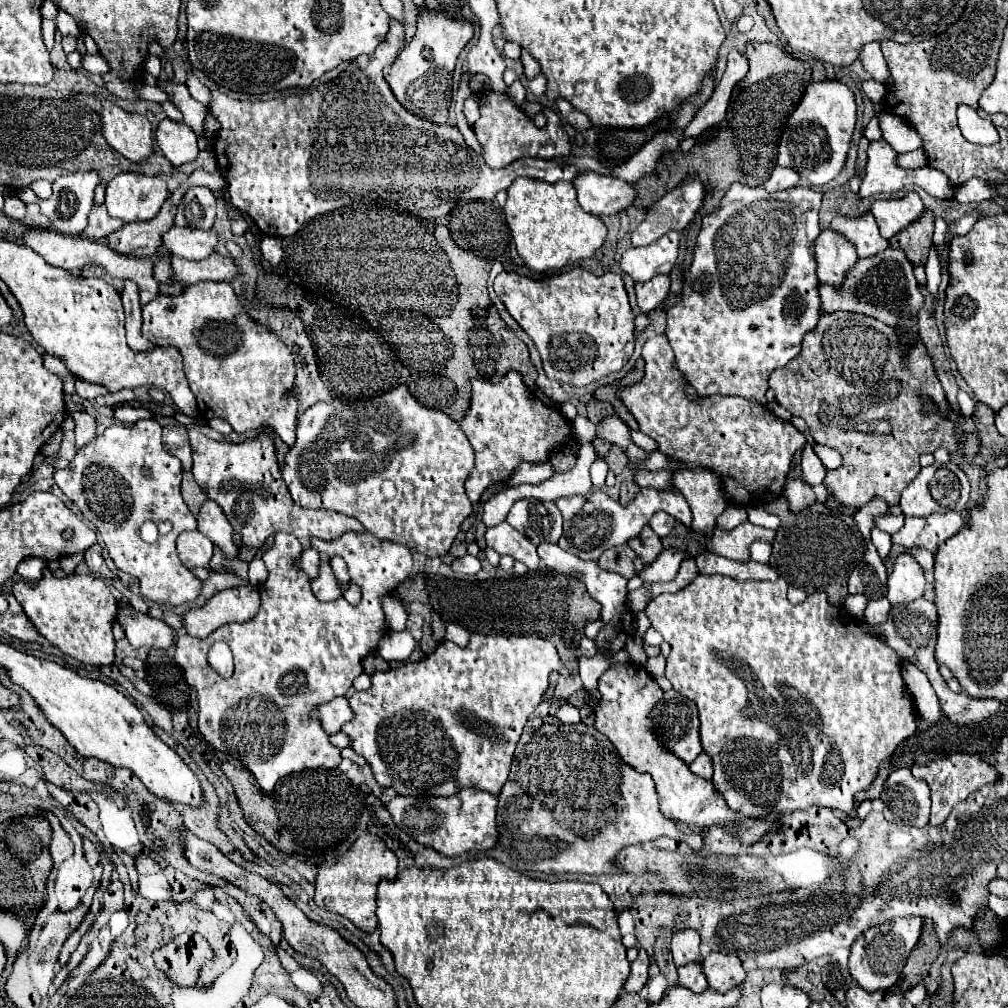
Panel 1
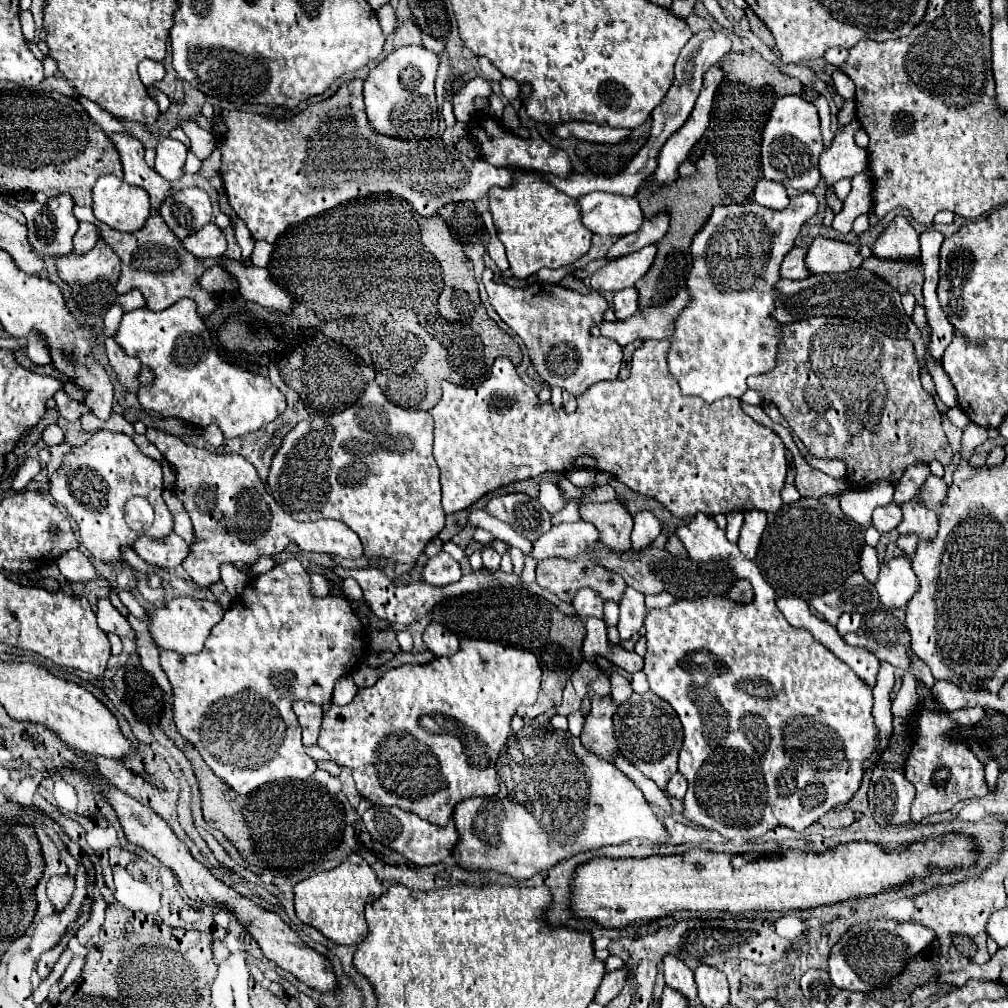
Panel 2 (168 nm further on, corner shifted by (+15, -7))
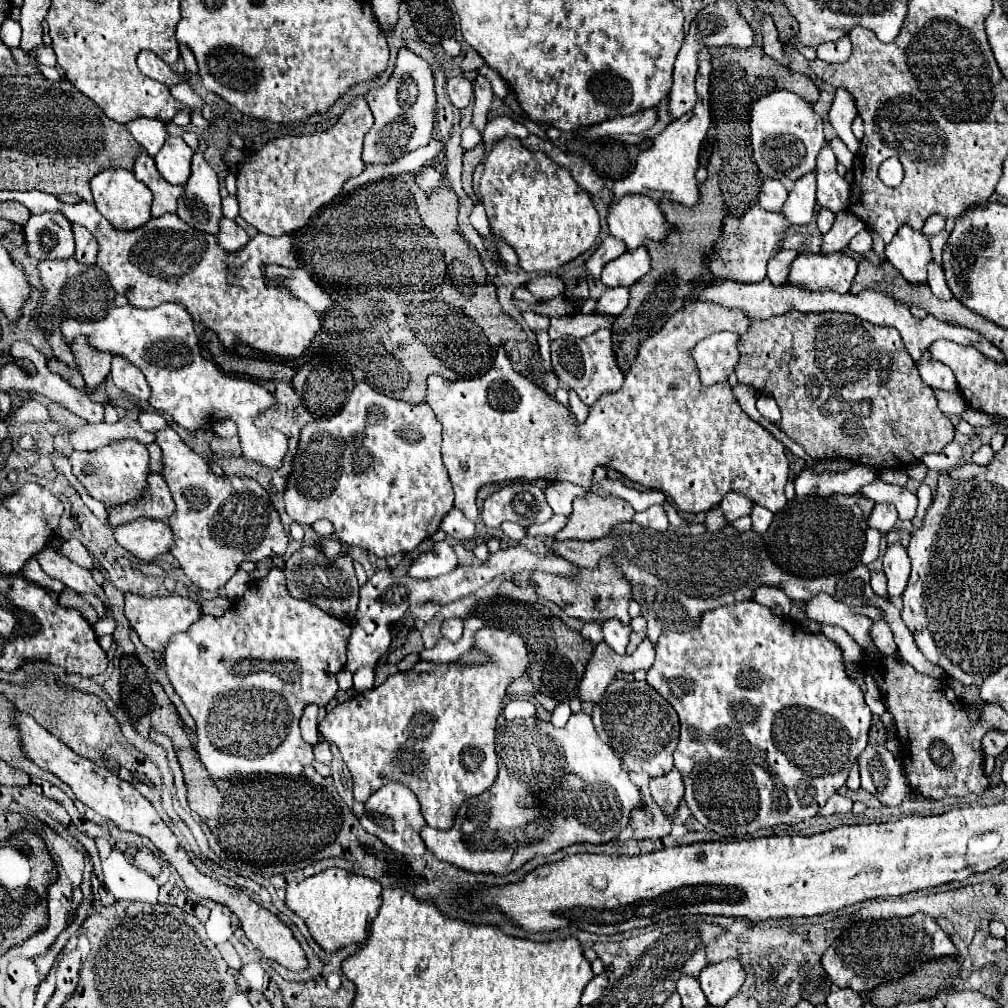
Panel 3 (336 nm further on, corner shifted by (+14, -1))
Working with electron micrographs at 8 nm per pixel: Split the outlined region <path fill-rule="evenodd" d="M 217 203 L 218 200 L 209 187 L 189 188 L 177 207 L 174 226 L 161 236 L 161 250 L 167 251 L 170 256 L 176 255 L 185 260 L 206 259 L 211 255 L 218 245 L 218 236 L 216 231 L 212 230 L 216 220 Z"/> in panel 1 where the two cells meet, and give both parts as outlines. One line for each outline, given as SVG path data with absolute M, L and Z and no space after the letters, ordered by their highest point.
M191 187L177 207L174 226L195 230L212 230L218 200L209 187Z
M173 226L161 236L161 250L185 260L206 259L218 245L214 230L195 230Z

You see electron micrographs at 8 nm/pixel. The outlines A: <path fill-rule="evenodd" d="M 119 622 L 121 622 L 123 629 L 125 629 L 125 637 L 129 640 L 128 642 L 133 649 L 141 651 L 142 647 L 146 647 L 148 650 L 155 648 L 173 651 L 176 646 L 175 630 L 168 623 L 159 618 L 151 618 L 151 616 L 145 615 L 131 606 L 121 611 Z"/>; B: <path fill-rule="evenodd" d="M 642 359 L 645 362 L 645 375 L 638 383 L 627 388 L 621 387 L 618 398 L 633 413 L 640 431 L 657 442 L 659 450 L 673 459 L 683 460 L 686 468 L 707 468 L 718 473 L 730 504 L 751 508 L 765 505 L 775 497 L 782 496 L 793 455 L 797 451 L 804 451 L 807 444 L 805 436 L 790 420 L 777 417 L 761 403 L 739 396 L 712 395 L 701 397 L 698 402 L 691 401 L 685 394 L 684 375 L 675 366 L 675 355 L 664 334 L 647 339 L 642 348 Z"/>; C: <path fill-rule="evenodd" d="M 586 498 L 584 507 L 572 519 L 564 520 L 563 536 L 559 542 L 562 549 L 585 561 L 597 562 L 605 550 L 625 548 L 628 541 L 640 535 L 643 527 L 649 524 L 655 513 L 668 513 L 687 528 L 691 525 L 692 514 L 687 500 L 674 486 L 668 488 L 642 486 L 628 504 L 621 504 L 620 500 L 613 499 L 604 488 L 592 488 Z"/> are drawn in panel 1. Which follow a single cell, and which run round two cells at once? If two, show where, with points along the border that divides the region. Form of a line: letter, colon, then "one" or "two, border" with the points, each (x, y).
A: one
B: one
C: one

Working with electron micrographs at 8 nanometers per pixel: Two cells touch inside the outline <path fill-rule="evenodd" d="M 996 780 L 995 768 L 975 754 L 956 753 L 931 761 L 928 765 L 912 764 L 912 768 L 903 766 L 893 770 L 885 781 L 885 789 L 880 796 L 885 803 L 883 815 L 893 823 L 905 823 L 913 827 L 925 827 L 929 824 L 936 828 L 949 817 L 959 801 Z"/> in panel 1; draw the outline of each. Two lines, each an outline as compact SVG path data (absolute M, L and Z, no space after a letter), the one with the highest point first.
M956 753L943 759L931 761L928 765L912 764L911 772L916 779L927 783L929 787L932 801L929 825L934 828L939 827L949 817L959 801L965 800L977 789L997 780L995 768L975 754Z
M910 767L897 768L885 781L880 796L885 803L883 815L887 821L925 827L930 821L930 790L927 783L916 779Z

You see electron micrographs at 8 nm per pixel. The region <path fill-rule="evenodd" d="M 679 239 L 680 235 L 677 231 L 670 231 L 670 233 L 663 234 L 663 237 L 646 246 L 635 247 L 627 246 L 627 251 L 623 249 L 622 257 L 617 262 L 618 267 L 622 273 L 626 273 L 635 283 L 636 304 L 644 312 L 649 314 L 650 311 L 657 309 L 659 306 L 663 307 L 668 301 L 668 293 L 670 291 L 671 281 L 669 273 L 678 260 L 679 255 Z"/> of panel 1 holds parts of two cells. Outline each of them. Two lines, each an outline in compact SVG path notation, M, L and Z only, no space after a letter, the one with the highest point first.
M670 231L649 245L638 248L629 245L627 251L621 251L618 267L635 282L649 281L660 274L669 276L678 260L679 239L679 232Z
M657 275L649 281L636 282L636 304L644 312L649 314L650 311L663 307L668 301L668 293L670 291L671 281L667 275Z

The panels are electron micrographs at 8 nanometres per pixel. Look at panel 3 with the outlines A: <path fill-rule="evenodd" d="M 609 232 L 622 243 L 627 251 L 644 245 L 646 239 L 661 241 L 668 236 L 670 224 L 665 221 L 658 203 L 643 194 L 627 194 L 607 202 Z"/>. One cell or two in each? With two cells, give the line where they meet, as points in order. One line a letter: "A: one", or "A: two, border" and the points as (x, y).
A: one

